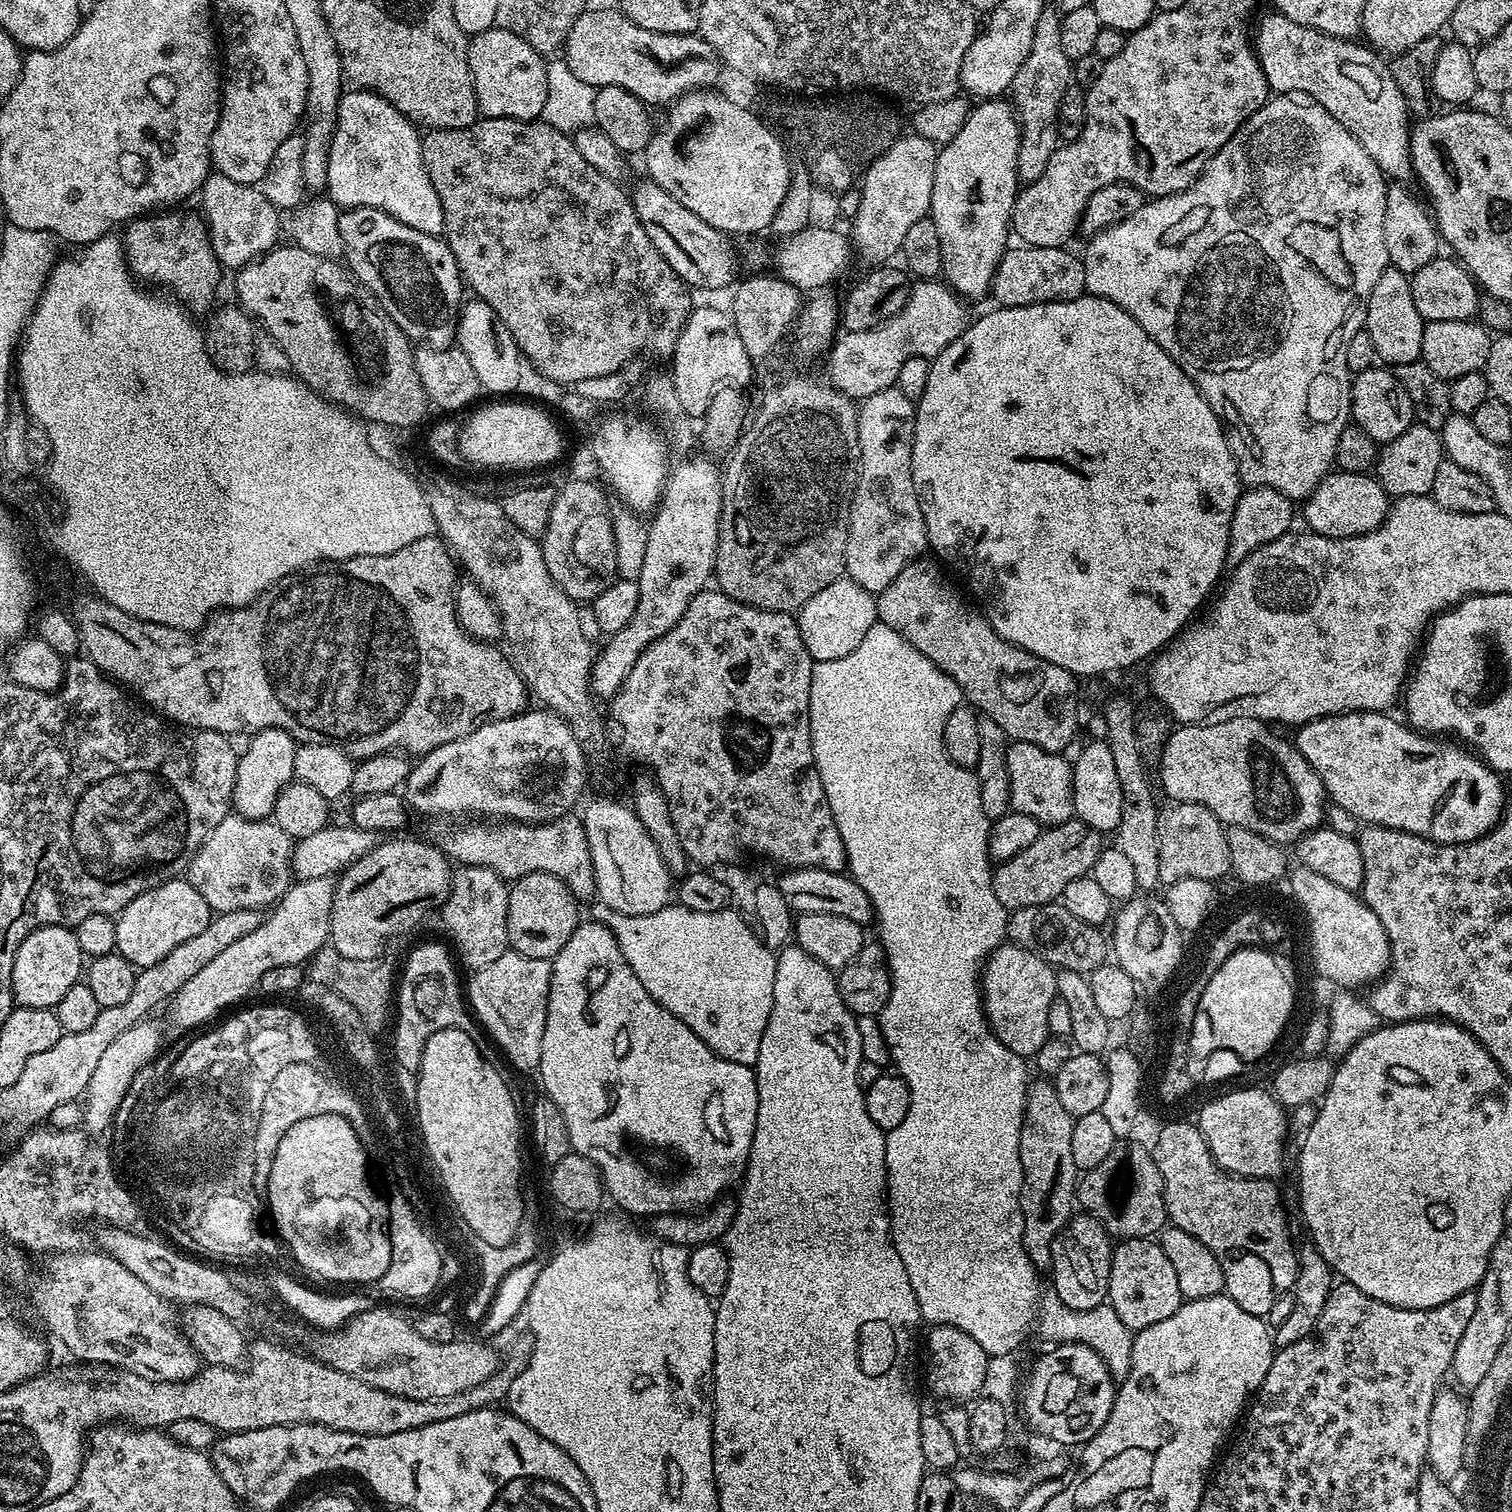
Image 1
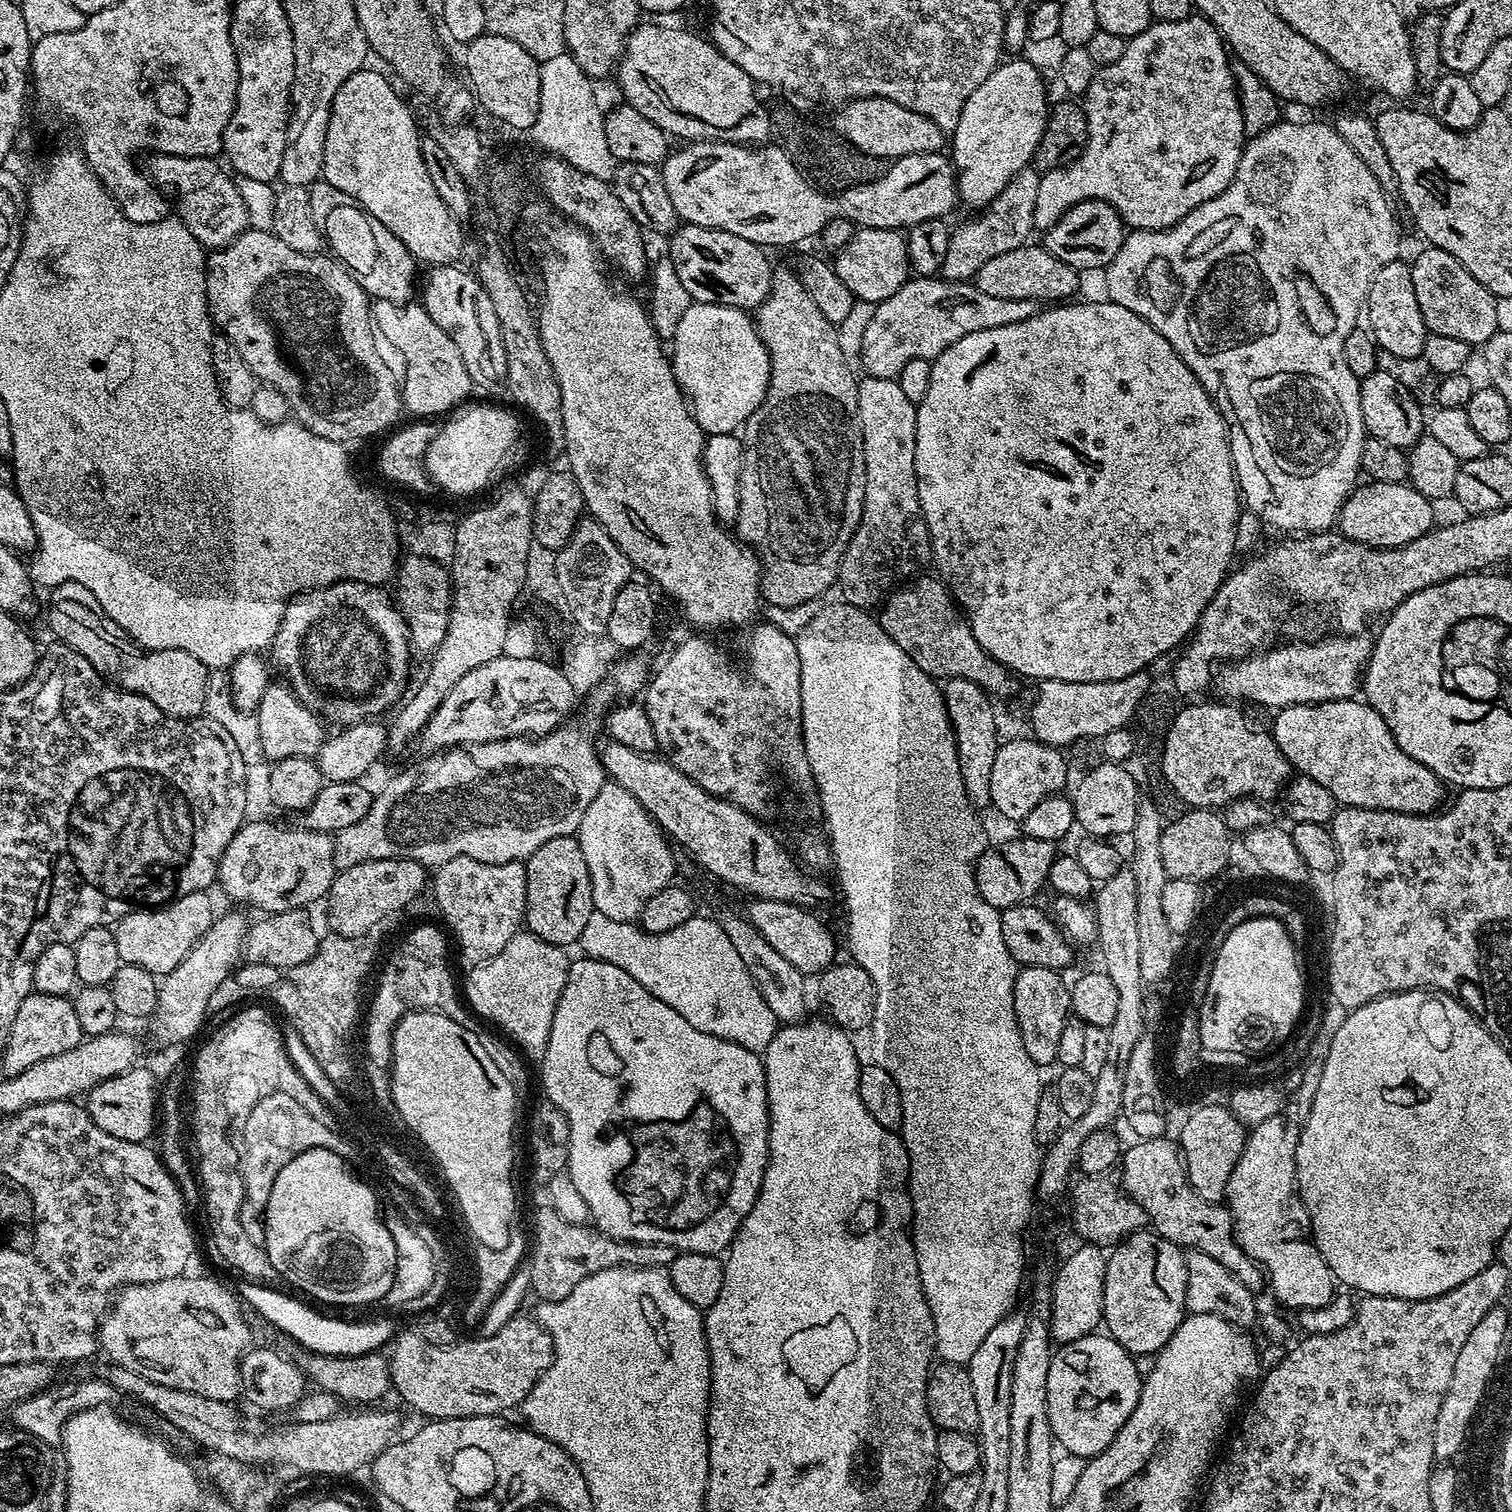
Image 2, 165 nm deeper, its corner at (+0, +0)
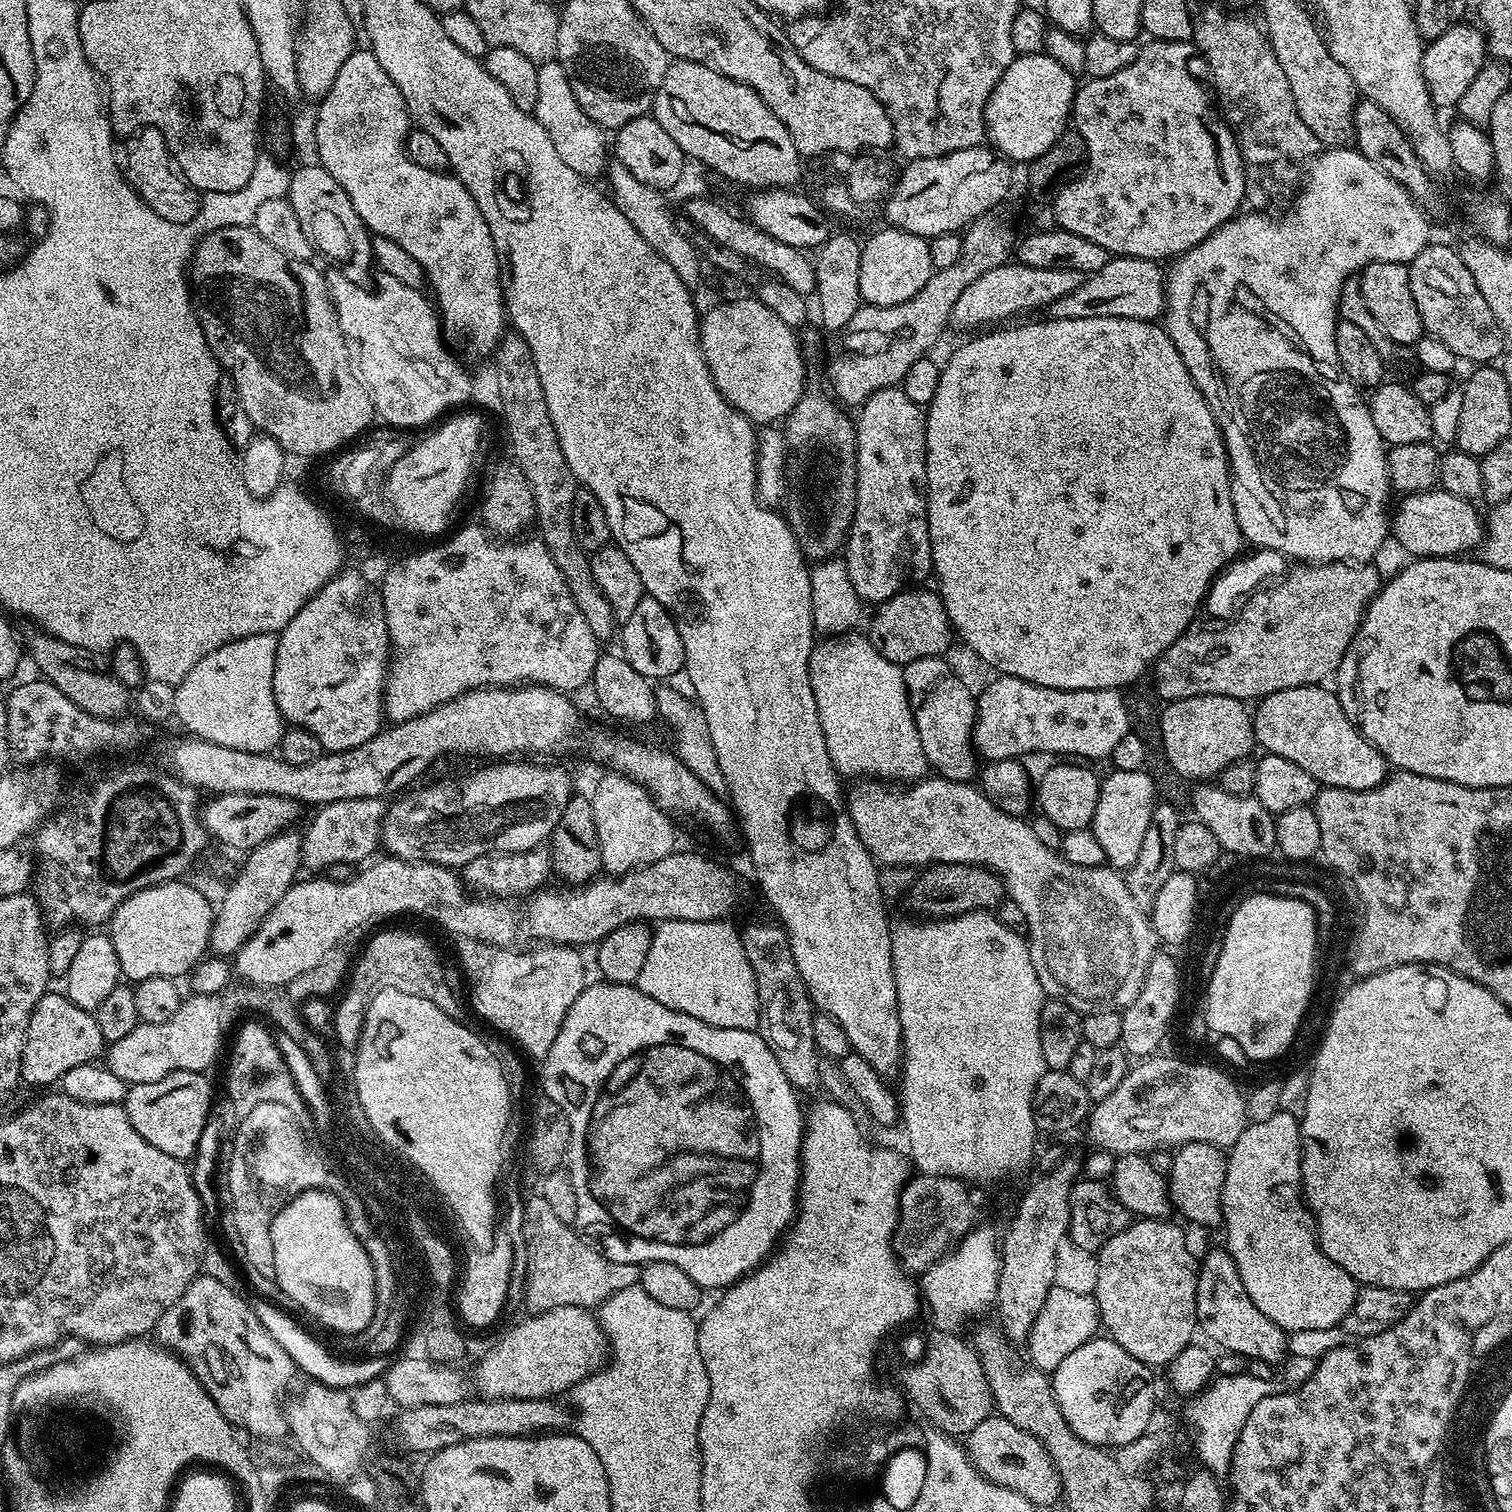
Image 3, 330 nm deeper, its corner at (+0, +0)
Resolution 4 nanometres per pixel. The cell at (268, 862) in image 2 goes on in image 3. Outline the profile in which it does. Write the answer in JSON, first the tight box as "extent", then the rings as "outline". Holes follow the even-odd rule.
{"extent":[302,798,386,870],"outline":[[[350,798],[323,805],[317,811],[320,813],[313,818],[312,825],[302,832],[303,867],[331,870],[335,864],[356,866],[367,861],[367,856],[375,848],[381,847],[380,824],[384,820],[385,811],[386,804],[381,798]]]}

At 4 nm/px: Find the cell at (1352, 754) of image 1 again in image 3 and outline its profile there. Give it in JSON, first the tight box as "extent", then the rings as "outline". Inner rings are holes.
{"extent":[1252,686,1390,790],"outline":[[[1309,686],[1307,688],[1287,688],[1286,690],[1278,690],[1274,694],[1264,697],[1255,705],[1254,715],[1252,718],[1252,729],[1256,732],[1256,743],[1263,749],[1265,753],[1273,756],[1281,756],[1282,758],[1290,758],[1290,762],[1294,762],[1297,766],[1302,766],[1302,770],[1306,770],[1306,774],[1310,774],[1313,778],[1325,788],[1345,788],[1346,790],[1370,790],[1377,788],[1385,778],[1389,775],[1390,768],[1384,759],[1384,755],[1370,743],[1365,736],[1360,733],[1356,727],[1353,717],[1347,716],[1342,710],[1340,700],[1337,698],[1335,691],[1324,689],[1324,686]]]}

